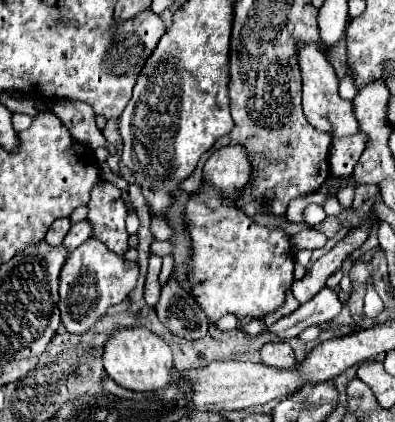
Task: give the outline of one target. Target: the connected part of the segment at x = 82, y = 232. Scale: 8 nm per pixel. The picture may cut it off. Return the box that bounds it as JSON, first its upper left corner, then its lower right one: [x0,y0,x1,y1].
[64,218,92,252]

